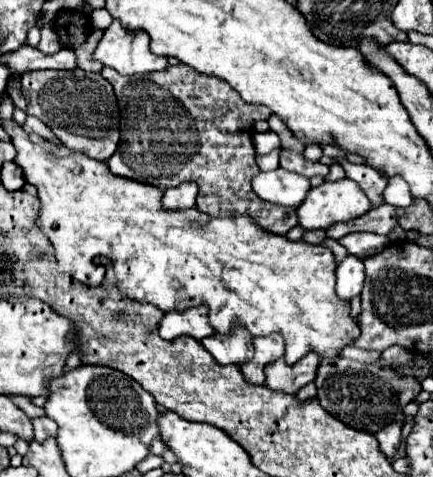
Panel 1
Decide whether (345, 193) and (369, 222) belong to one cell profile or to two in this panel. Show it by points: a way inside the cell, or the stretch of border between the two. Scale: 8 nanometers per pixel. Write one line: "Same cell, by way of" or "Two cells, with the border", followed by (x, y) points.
Two cells, with the border (326, 229), (329, 228), (329, 226), (332, 226), (333, 224), (350, 222), (355, 218), (359, 218), (359, 216), (366, 214), (372, 207)

